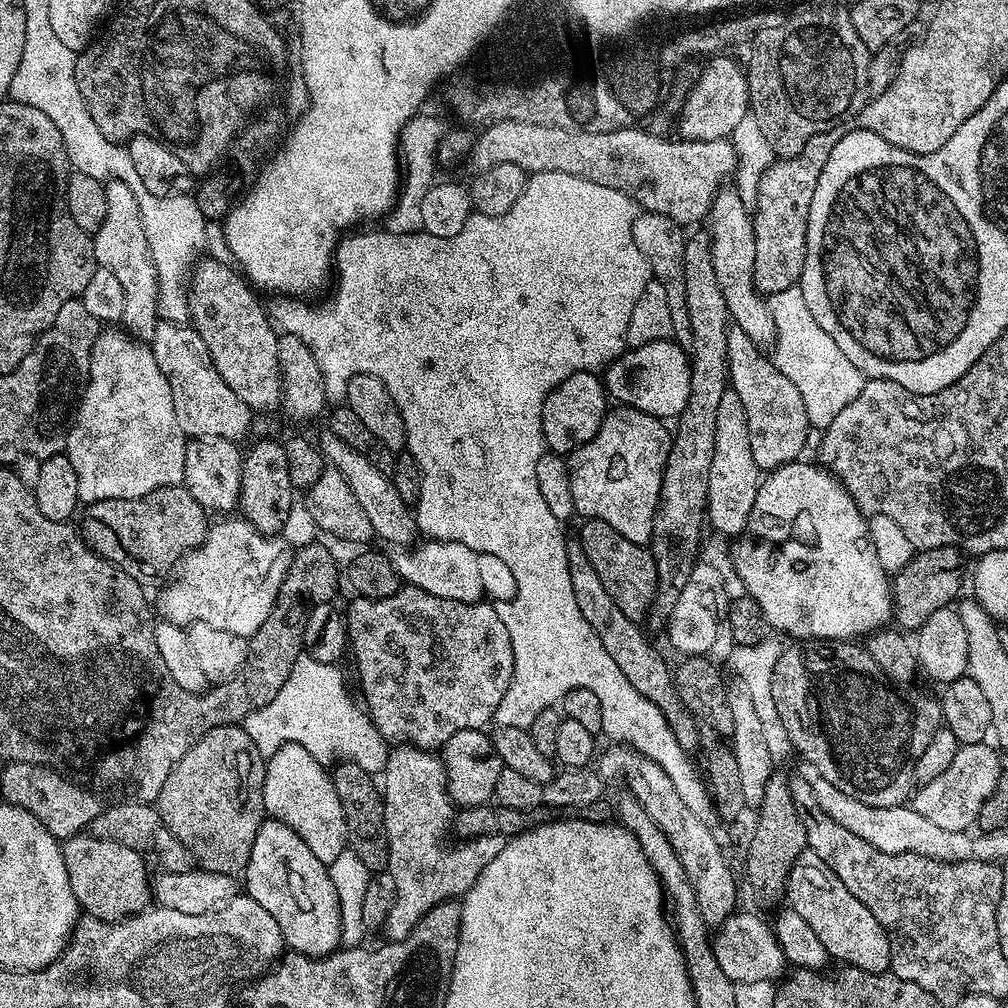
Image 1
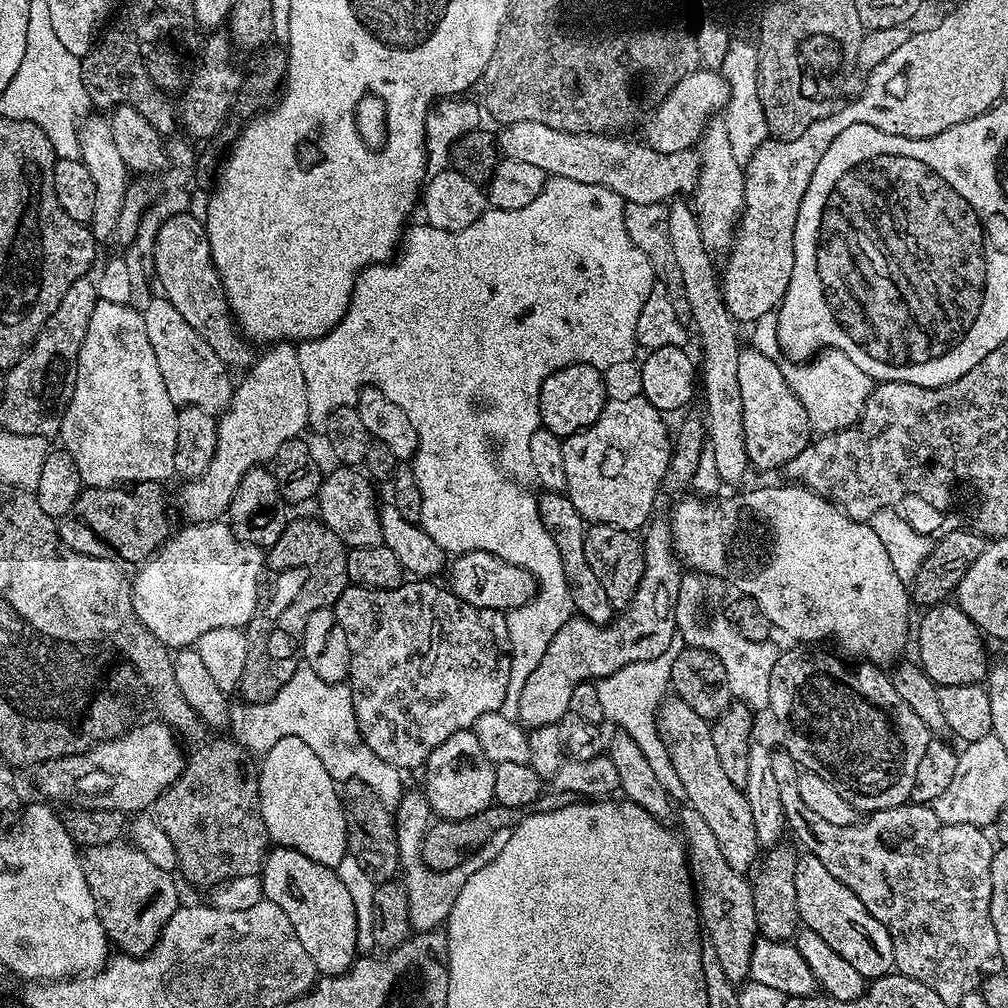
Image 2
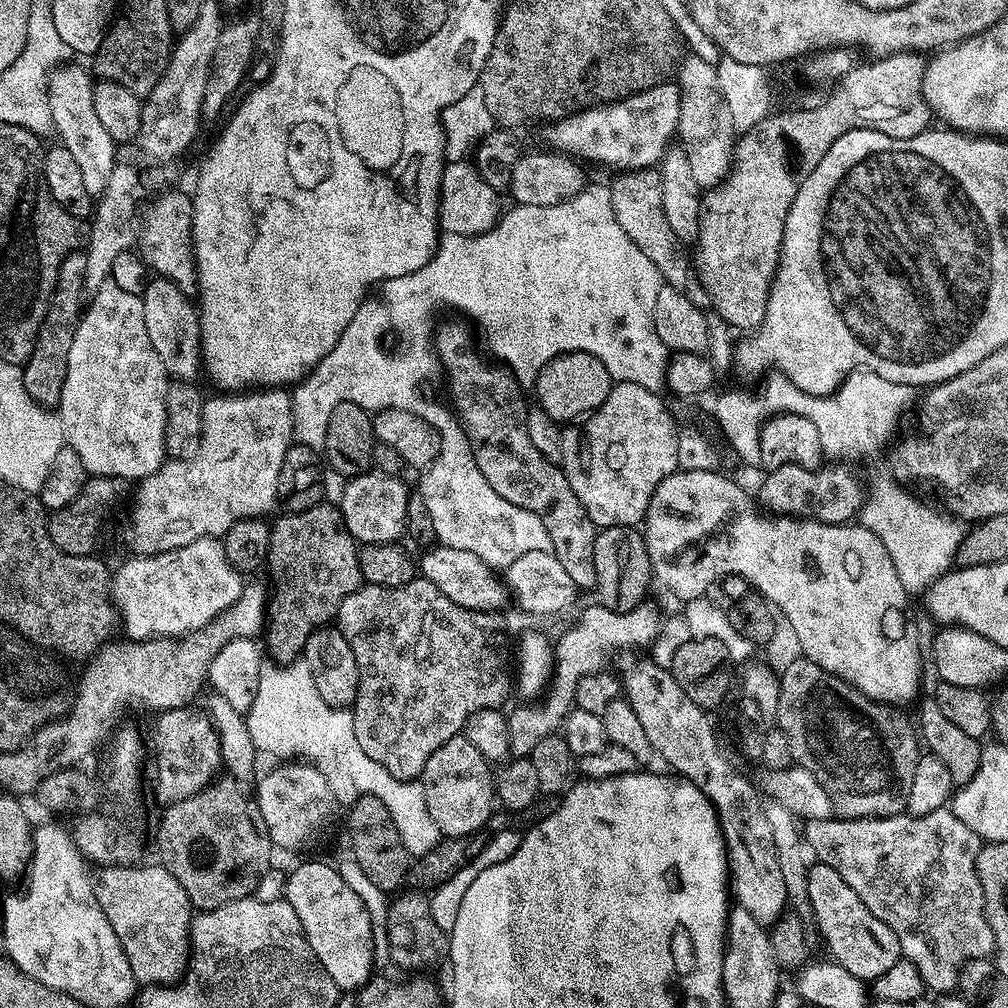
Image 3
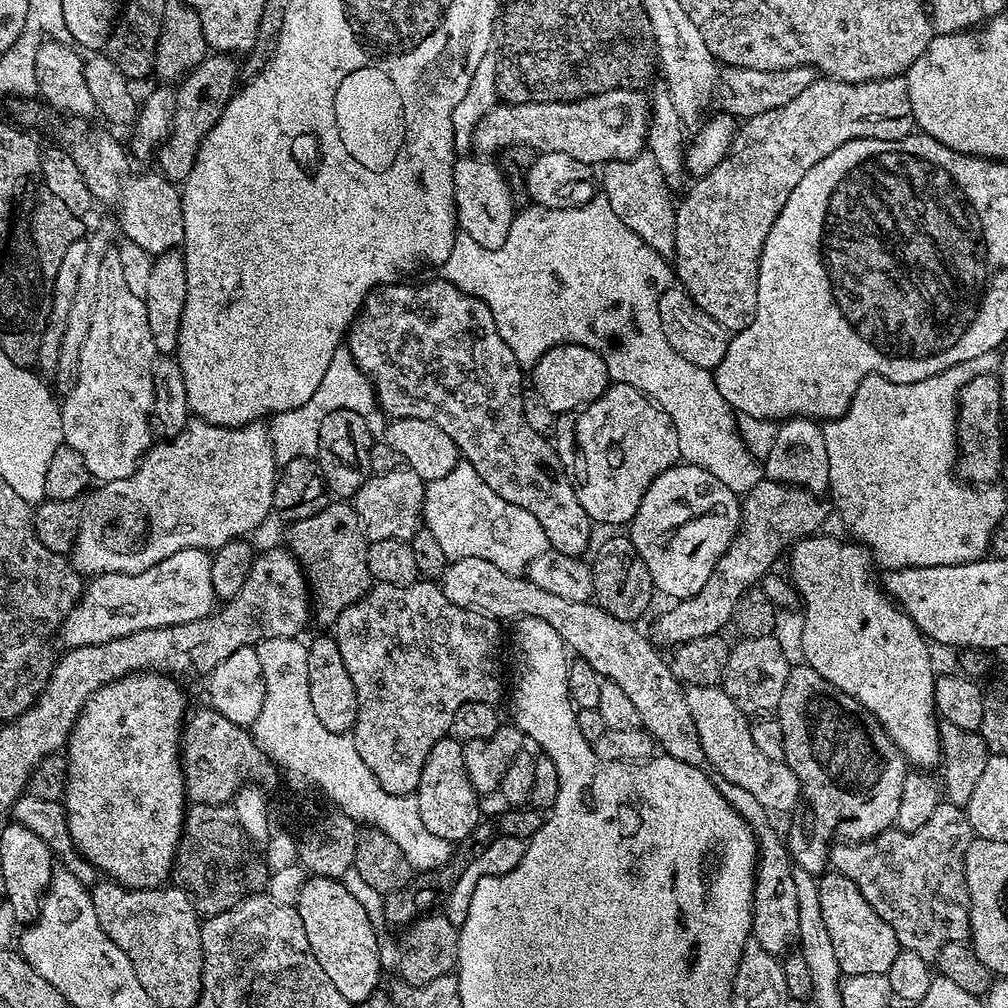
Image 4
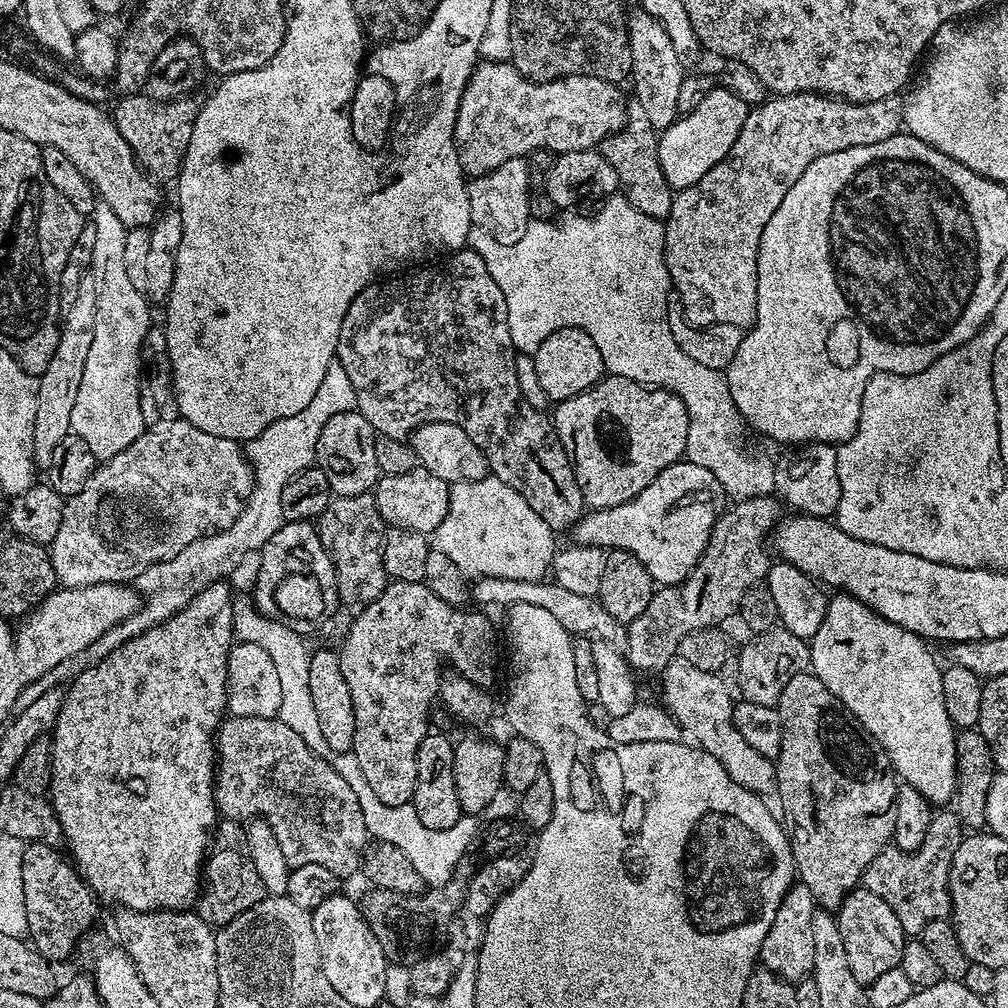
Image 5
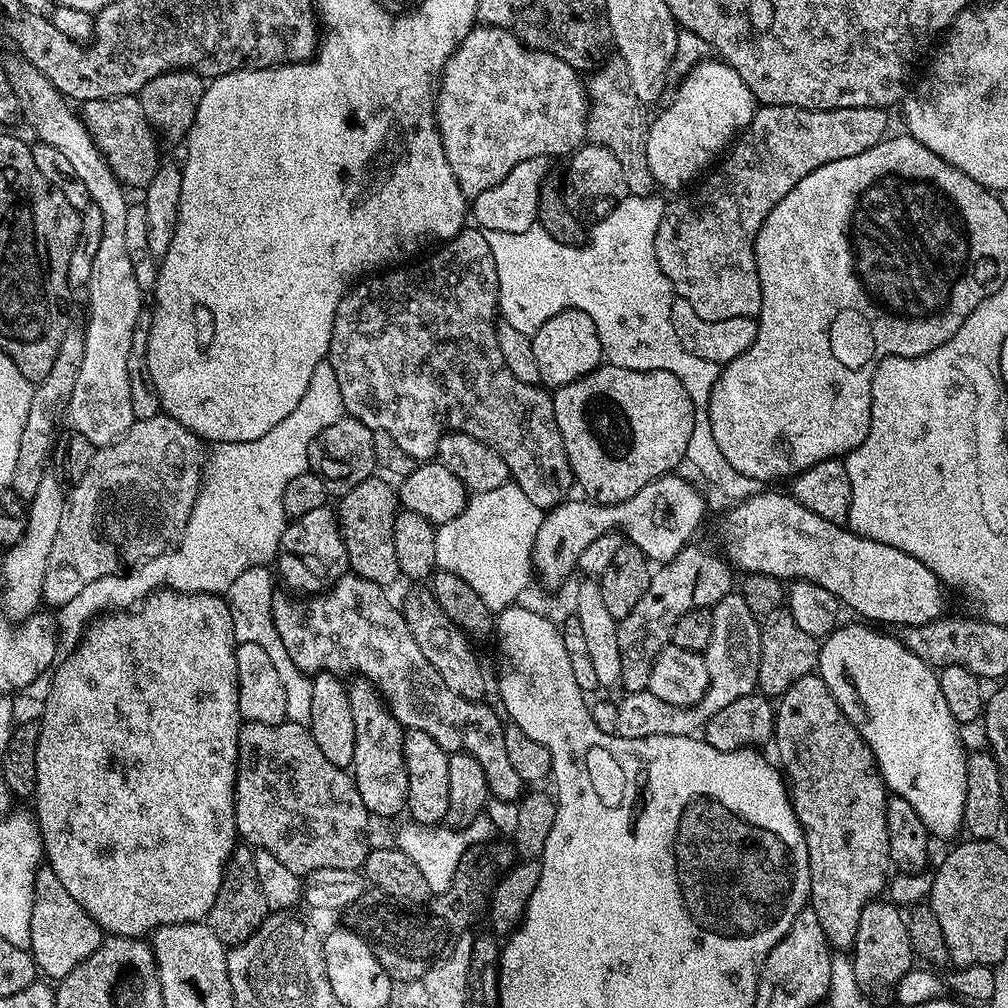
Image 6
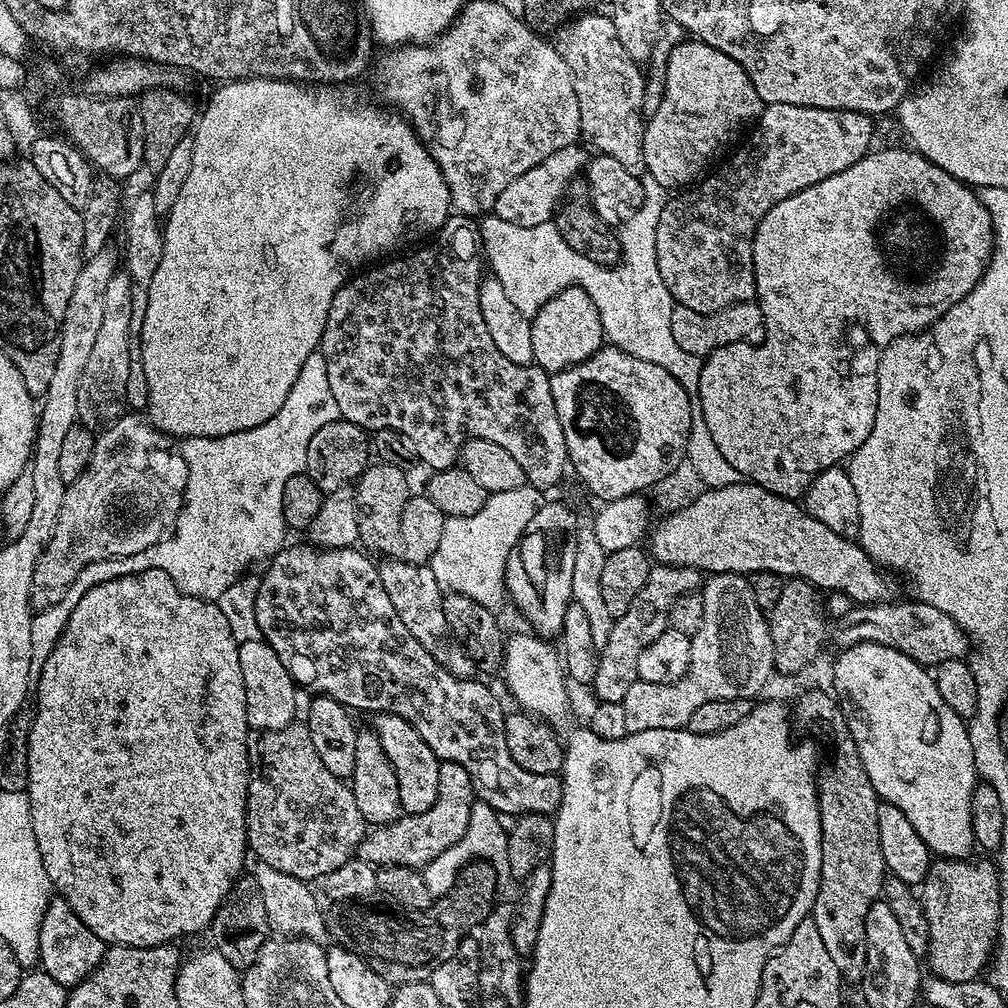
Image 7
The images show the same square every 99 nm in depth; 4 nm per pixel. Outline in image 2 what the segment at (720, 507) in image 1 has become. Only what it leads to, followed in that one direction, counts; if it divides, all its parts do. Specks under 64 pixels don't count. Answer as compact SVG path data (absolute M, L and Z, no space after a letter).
M677 198L667 205L668 210L668 221L670 222L670 246L674 250L674 262L678 262L678 270L682 270L682 286L686 290L686 302L690 302L690 314L692 319L690 321L691 327L694 329L696 327L696 332L700 335L700 348L704 351L704 368L702 364L702 394L704 390L704 404L708 407L708 416L706 415L706 440L710 445L710 460L712 456L712 464L716 467L716 472L725 480L728 484L736 484L740 479L743 478L747 472L750 472L750 465L748 462L748 455L746 454L746 438L744 437L744 427L742 426L742 390L738 390L738 354L740 353L742 347L742 341L740 341L740 336L736 333L736 328L738 328L737 321L732 319L730 310L726 306L724 301L724 293L722 291L722 280L718 275L718 268L712 265L712 260L714 260L713 253L706 250L706 242L702 242L702 230L698 230L698 222L696 221L695 211L687 199Z

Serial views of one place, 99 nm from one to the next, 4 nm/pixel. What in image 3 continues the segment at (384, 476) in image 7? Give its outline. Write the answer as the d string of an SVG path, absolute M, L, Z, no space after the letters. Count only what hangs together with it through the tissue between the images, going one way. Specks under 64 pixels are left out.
M328 502L315 504L305 512L280 514L270 524L272 533L268 541L270 550L266 568L272 571L272 580L276 583L276 592L270 596L270 611L266 616L266 627L262 633L266 652L276 659L277 665L291 664L301 655L306 638L314 634L314 630L331 625L336 619L338 606L355 588L361 587L360 554L358 545L346 530L344 520L340 517L339 507L328 505Z

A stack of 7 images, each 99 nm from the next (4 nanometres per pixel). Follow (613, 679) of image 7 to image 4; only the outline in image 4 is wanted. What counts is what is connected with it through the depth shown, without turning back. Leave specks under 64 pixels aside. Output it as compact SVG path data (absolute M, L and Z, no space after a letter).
M761 478L749 492L743 493L740 500L740 529L729 544L728 551L720 555L716 569L710 578L706 578L706 586L702 586L696 596L673 603L669 612L657 618L655 639L661 645L679 646L687 640L723 633L723 628L732 624L738 598L757 587L777 567L776 559L783 552L785 555L796 541L817 535L823 529L820 527L827 522L830 508L820 500L823 499L817 493L767 478Z

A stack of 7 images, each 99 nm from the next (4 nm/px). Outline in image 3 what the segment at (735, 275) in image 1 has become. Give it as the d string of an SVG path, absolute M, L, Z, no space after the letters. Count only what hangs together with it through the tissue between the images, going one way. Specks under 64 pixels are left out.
M685 55L678 65L678 87L680 90L680 109L678 110L678 126L676 136L679 147L686 150L686 159L690 161L690 171L694 173L694 182L702 190L711 190L722 183L728 176L728 169L732 166L734 151L734 129L730 110L726 110L722 90L718 86L718 74L715 63L710 59L703 60L700 56Z

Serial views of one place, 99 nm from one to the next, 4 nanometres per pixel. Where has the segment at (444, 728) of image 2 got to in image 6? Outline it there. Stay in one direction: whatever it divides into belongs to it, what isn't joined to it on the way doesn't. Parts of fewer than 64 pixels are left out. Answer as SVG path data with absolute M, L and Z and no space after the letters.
M356 678L351 683L347 685L350 711L354 713L354 758L350 775L356 781L358 794L362 794L362 806L366 806L368 813L373 817L396 816L408 806L405 729L392 716L384 697L371 682Z

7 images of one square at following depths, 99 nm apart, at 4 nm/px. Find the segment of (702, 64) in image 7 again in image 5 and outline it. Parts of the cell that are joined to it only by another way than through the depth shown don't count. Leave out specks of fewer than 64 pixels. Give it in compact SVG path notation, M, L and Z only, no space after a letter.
M719 86L713 89L713 92L712 89L705 91L692 112L681 115L659 133L658 162L662 166L662 174L666 174L666 182L674 190L694 186L706 170L718 166L718 162L730 154L730 146L734 146L742 130L742 122L746 122L748 117L750 108L742 102L742 98Z

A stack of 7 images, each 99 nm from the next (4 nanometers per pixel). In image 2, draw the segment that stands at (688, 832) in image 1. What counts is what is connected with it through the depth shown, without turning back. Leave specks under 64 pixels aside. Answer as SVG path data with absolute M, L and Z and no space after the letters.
M690 806L685 807L685 812L680 816L680 824L684 827L682 836L686 841L686 863L690 869L703 931L707 939L708 936L712 939L709 940L710 946L718 954L718 962L722 962L726 978L734 982L747 981L752 947L758 939L752 885L746 879L745 873L736 872L734 866L726 862L718 846L718 838L714 838L714 830L706 826L698 810Z

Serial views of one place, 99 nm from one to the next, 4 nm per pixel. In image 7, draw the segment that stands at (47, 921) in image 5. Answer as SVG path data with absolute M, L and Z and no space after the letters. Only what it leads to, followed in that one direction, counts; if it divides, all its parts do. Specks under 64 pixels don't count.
M59 898L49 900L46 914L42 914L42 930L40 931L38 964L43 972L50 974L50 978L54 978L54 982L71 990L96 971L105 951L104 940L98 938L98 934L94 934L94 930L90 930L90 926L86 926L86 922L82 922L82 918L78 918L78 914L74 914L74 910L70 910L70 906L65 900Z

